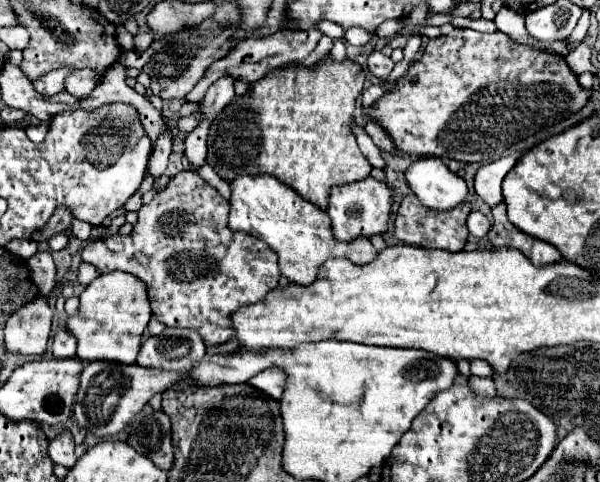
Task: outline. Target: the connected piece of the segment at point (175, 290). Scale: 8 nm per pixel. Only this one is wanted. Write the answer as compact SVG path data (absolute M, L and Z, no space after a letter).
M181 171L169 179L167 187L155 193L149 205L139 209L139 219L133 225L133 231L123 237L109 237L89 241L81 253L83 263L91 263L99 273L127 271L137 275L147 283L147 293L151 299L153 317L167 327L189 327L201 331L205 345L221 345L233 335L229 315L243 305L261 301L271 289L279 285L279 267L277 255L261 239L245 233L233 231L227 225L229 203L219 195L215 187L203 181L193 171Z

